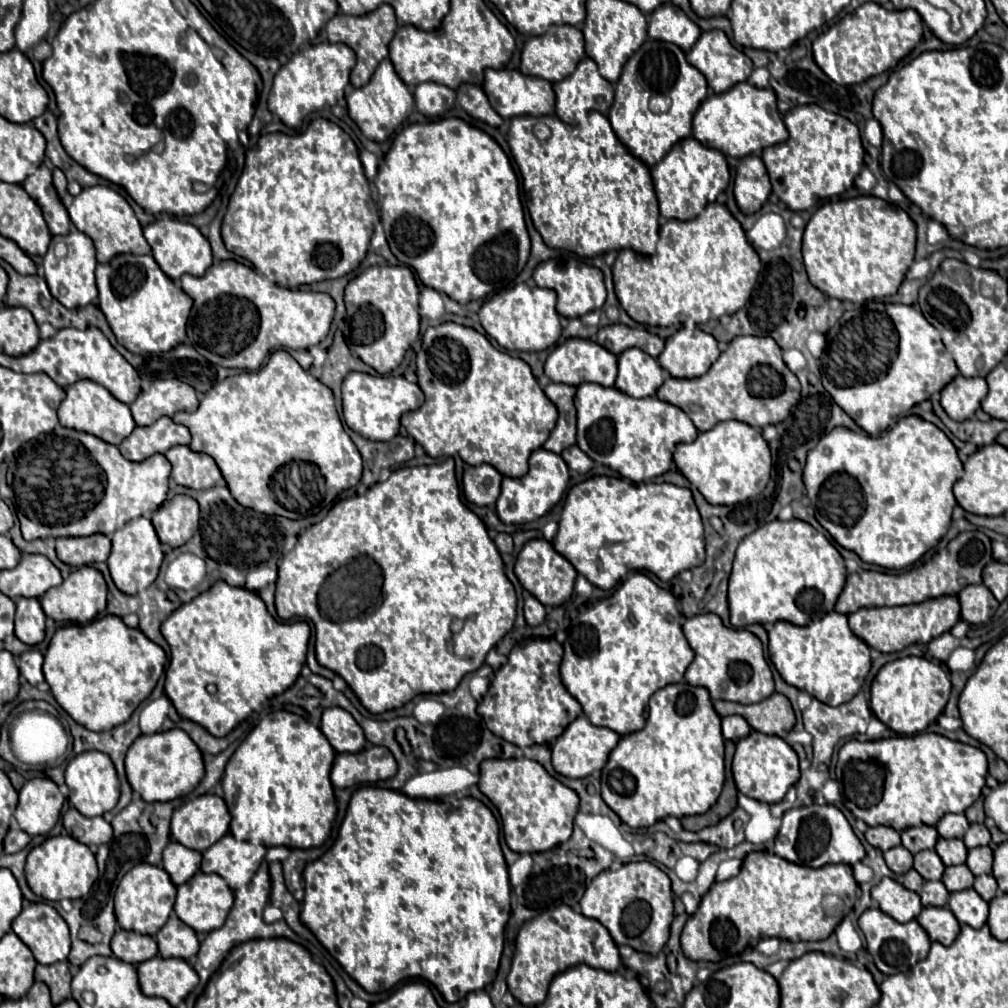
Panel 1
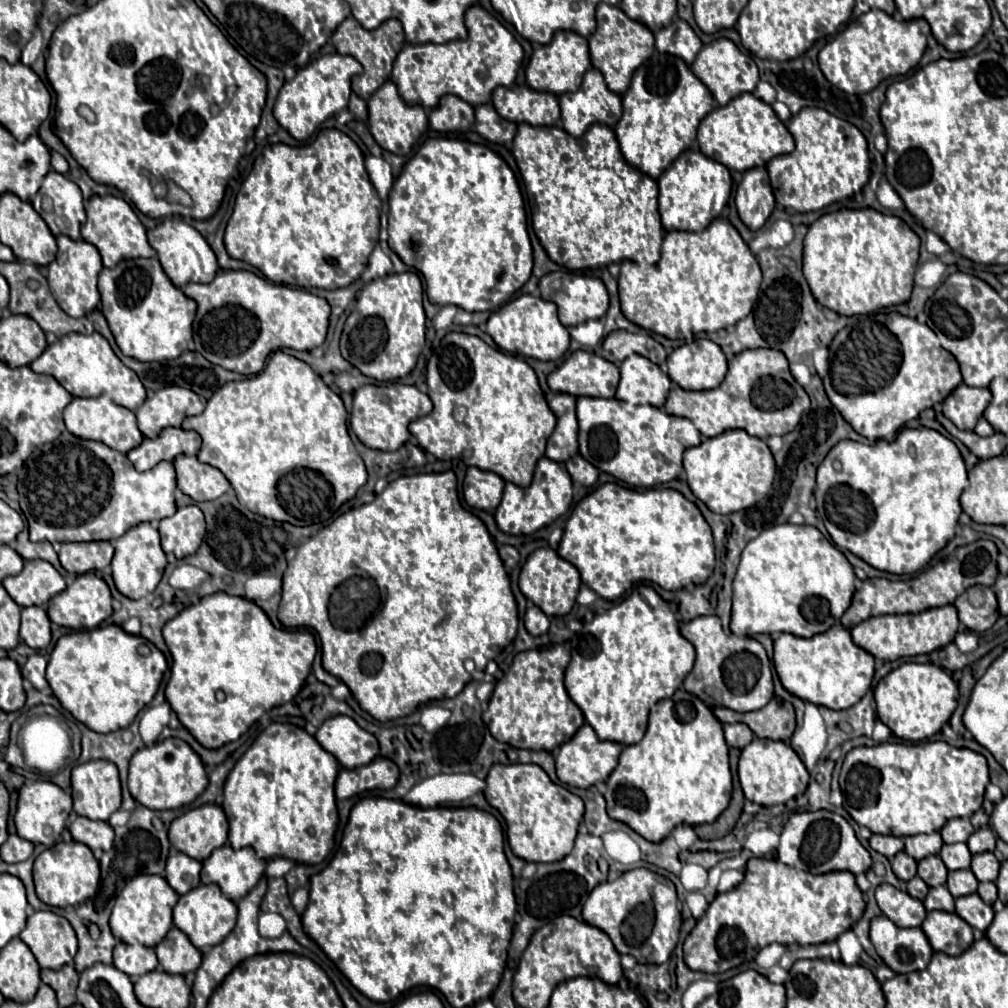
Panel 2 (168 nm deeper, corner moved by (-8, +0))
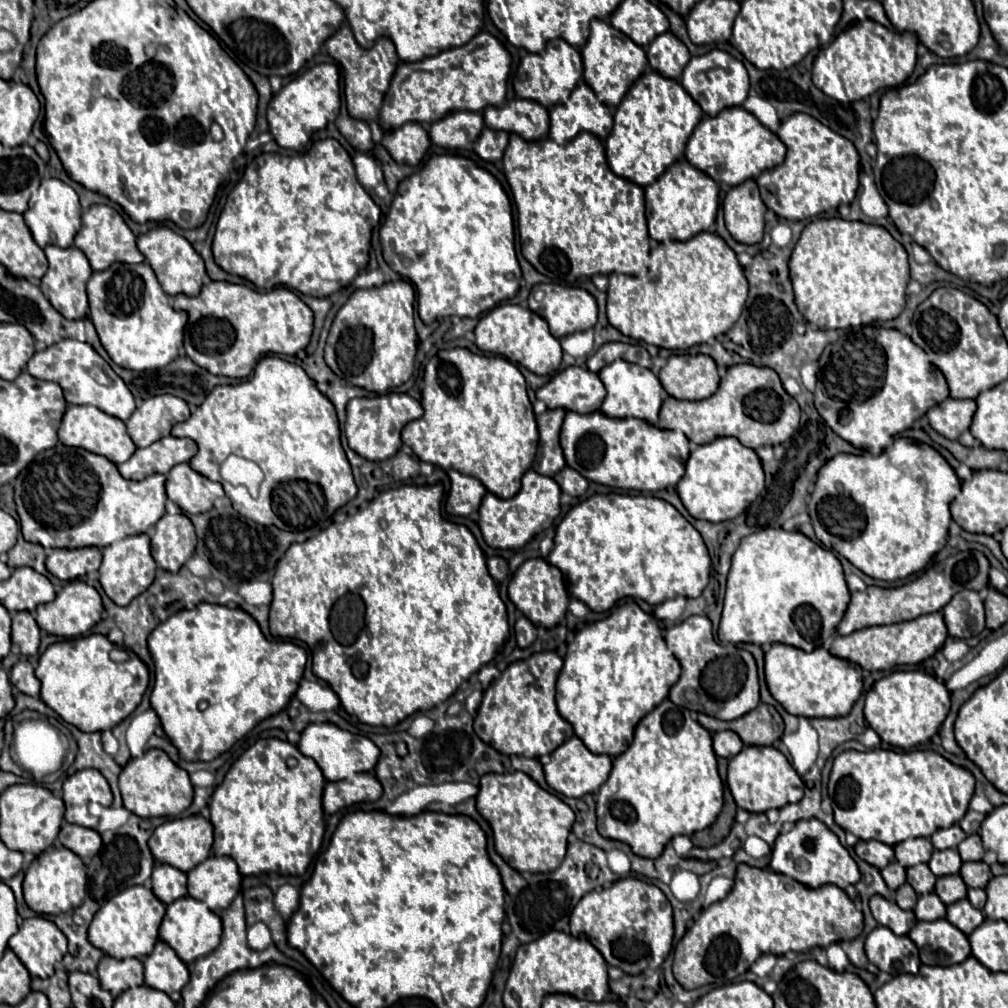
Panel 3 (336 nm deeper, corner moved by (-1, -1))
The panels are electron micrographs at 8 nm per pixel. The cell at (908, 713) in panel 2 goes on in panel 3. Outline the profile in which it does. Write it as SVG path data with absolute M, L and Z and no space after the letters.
M917 670L893 672L877 680L865 696L865 720L869 728L873 728L885 744L903 750L929 742L943 724L949 708L951 700L945 684L935 676Z

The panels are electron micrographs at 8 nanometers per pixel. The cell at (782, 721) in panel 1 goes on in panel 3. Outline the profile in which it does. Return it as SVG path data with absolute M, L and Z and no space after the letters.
M759 704L753 712L731 722L723 722L707 714L699 714L697 722L709 732L733 730L747 746L771 746L775 740L781 738L785 726L777 710L769 704Z

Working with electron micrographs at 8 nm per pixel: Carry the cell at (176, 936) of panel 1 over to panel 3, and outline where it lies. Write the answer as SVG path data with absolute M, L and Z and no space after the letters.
M161 940L155 944L153 952L143 960L143 968L145 984L165 994L179 992L189 982L185 962Z

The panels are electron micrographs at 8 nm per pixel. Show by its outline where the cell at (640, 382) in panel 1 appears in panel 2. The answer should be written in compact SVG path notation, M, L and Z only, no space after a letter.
M628 355L620 363L620 383L616 399L628 405L654 405L662 407L670 391L670 377L642 355Z

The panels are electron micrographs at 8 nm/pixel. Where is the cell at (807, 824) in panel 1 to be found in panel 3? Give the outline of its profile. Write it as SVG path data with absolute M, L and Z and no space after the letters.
M799 820L789 832L779 834L779 838L775 840L773 858L769 866L773 872L785 874L807 888L819 888L825 884L847 888L849 884L855 884L861 878L859 868L855 860L849 856L849 852L845 850L845 846L819 820Z

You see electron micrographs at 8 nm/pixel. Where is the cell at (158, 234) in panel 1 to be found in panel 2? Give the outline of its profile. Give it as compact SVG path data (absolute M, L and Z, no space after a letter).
M164 219L154 229L148 231L148 241L156 249L164 273L170 277L170 281L176 287L182 289L190 281L210 283L214 279L214 275L218 271L218 261L216 261L212 247L208 245L208 241L202 237L202 233L198 229L184 223L182 219Z

